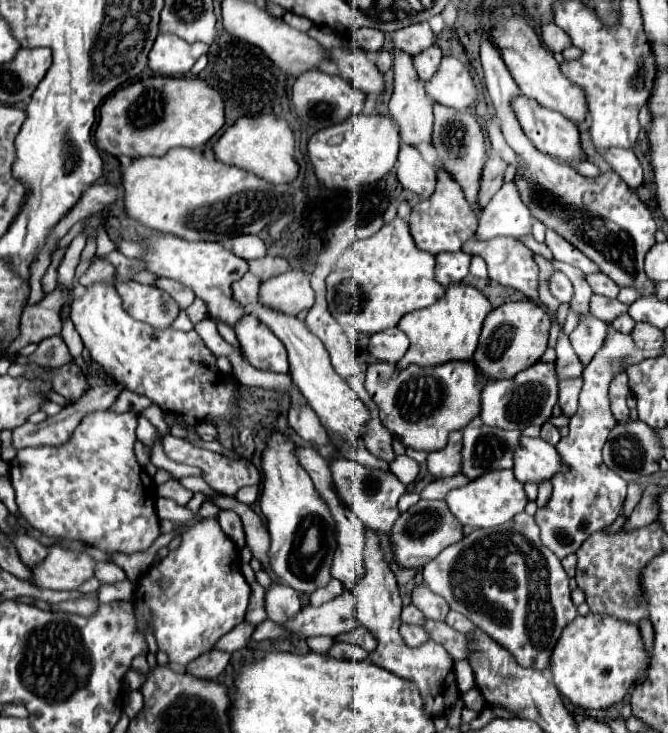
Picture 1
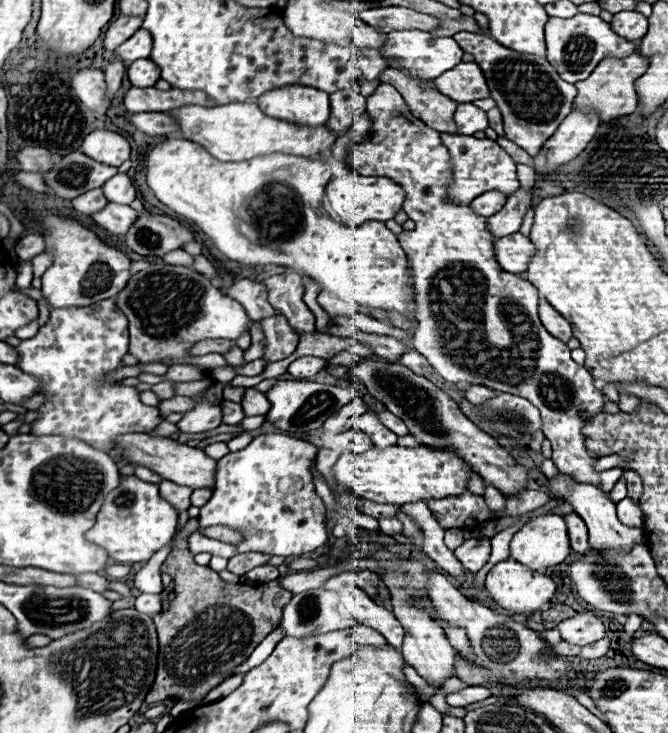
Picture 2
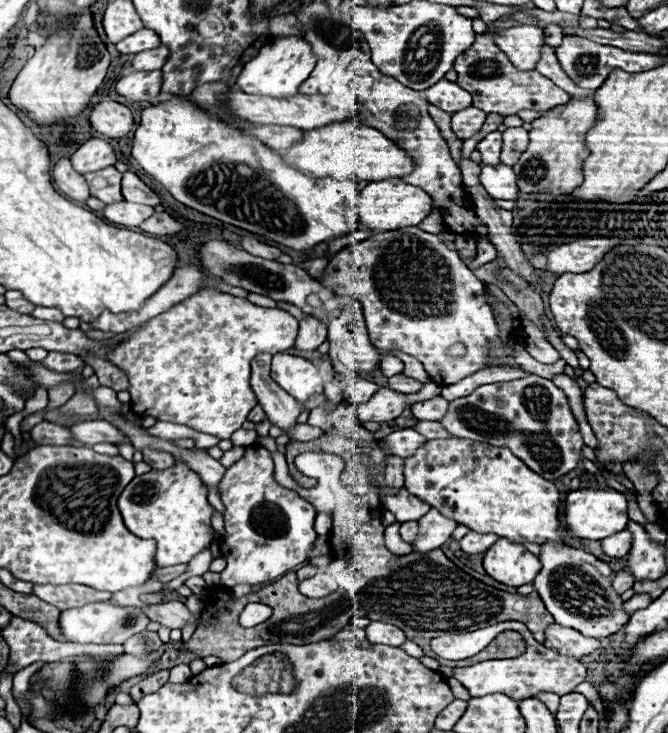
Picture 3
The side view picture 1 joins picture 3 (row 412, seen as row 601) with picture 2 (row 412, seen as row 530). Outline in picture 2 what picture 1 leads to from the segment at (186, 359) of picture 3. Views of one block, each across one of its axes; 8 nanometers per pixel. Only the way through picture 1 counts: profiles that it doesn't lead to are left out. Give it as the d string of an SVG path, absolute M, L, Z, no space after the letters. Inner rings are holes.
M206 392L194 396L194 408L182 414L182 420L176 424L180 432L206 432L222 424L222 406L206 402Z

